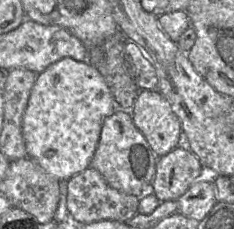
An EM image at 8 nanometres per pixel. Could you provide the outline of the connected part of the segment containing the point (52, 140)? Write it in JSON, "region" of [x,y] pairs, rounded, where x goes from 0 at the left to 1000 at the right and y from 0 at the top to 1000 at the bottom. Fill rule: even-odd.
{"region":[[[269,253],[158,323],[94,524],[115,686],[244,786],[295,786],[372,738],[449,520],[500,480],[423,310],[376,266]]]}

